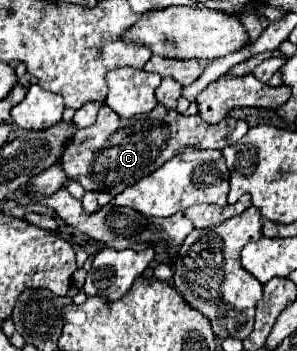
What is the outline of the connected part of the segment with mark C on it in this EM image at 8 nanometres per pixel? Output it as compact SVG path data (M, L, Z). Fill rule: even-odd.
M102 105L96 123L92 127L76 131L72 141L66 145L62 167L72 181L78 181L84 187L84 191L118 195L142 177L154 173L162 163L182 153L186 147L222 151L224 147L234 145L246 133L248 125L234 119L226 119L218 125L206 125L200 115L184 117L178 111L164 109L162 105L158 105L146 117L140 115L124 119L106 105Z

